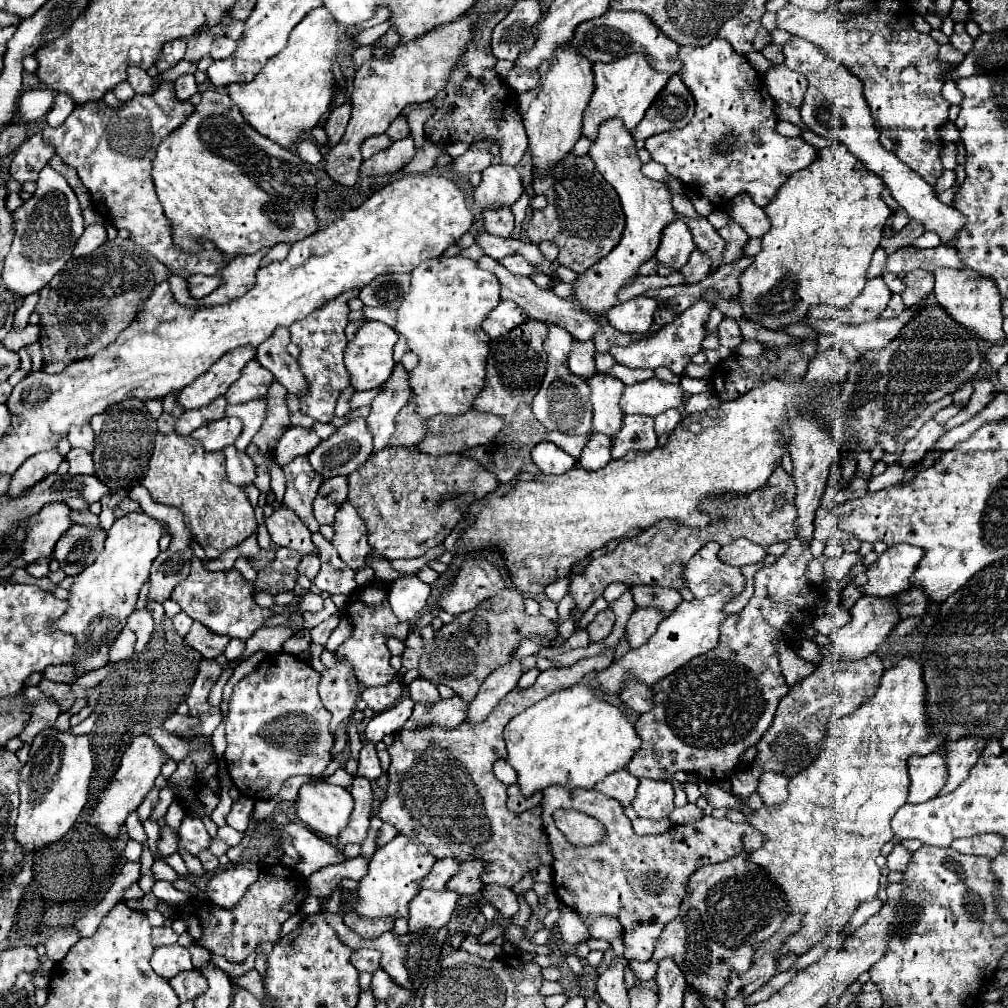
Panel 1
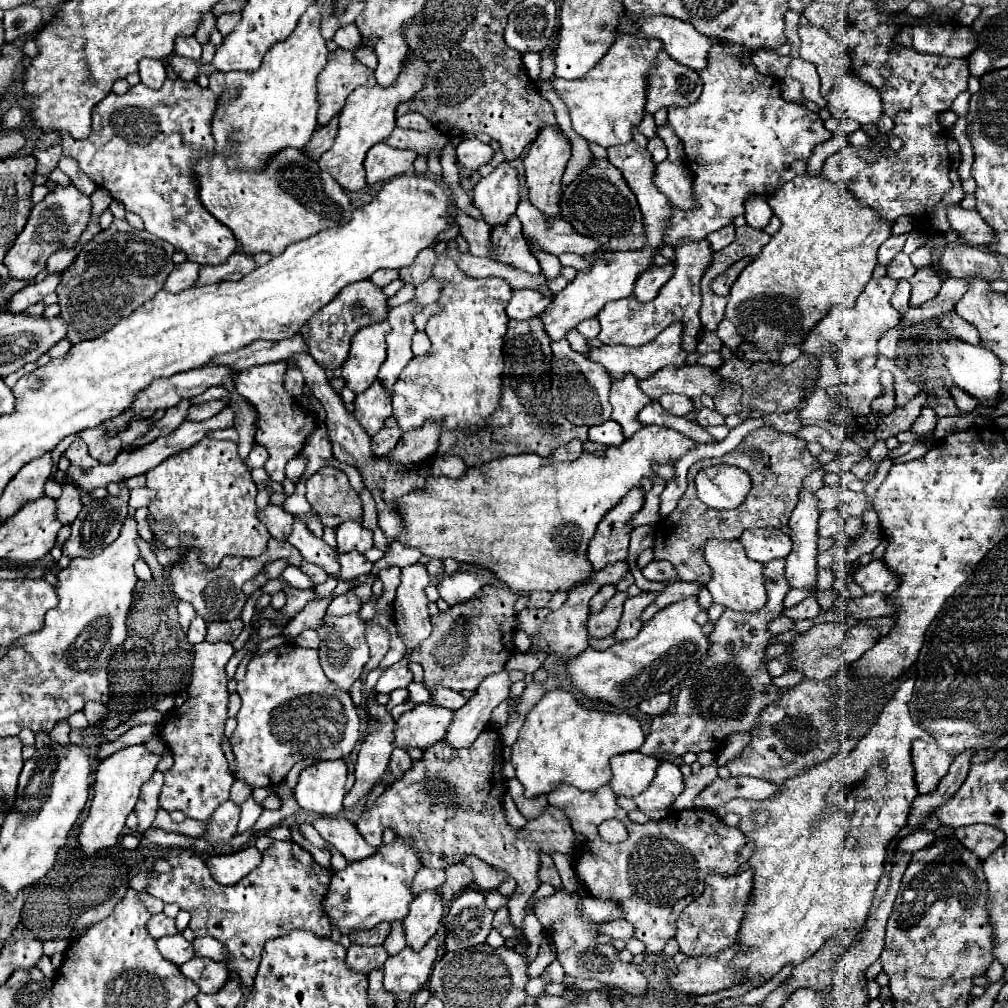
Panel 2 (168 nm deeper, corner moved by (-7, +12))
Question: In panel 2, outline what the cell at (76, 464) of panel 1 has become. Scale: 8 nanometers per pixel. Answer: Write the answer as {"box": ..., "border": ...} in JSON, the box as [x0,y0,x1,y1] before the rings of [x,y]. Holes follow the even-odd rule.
{"box":[64,437,98,469],"border":[[[80,437],[66,449],[64,455],[68,457],[68,461],[70,461],[74,467],[80,467],[80,469],[92,469],[92,467],[98,465],[98,461],[96,461],[94,457],[90,457],[88,447],[86,447],[86,443],[84,443]]]}

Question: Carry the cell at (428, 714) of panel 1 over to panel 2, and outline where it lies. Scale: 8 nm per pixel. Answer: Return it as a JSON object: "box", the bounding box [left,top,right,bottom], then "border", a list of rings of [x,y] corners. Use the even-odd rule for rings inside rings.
{"box":[394,703,452,751],"border":[[[424,703],[424,705],[418,705],[414,707],[412,711],[404,713],[396,725],[394,725],[394,747],[400,747],[404,751],[416,747],[416,749],[428,749],[430,745],[434,745],[436,741],[444,739],[444,733],[448,729],[448,725],[452,723],[452,711],[450,709],[444,709],[444,707],[438,707],[438,705],[430,705],[430,703]]]}

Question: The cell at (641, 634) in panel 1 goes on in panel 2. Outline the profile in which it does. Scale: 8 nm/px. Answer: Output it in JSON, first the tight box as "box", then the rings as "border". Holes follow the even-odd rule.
{"box":[656,581,702,607],"border":[[[680,581],[680,583],[672,583],[668,585],[660,597],[656,599],[658,607],[668,607],[672,603],[678,603],[678,601],[684,601],[686,597],[698,597],[702,589],[702,583],[688,583],[688,581]]]}

